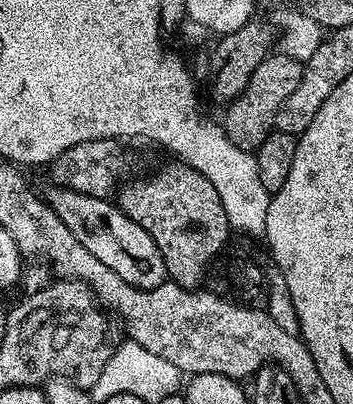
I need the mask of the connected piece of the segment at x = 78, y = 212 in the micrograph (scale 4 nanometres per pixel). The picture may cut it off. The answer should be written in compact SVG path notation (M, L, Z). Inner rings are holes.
M54 184L48 187L46 192L43 192L43 199L48 207L59 215L75 238L119 278L139 289L155 289L168 281L166 263L163 262L155 240L137 222L127 218L116 203L79 194Z

